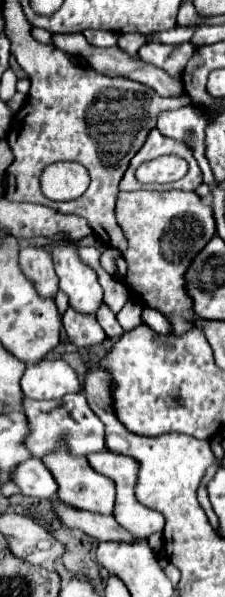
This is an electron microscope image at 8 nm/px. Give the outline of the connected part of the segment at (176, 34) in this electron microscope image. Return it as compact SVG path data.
M175 26L173 30L167 32L155 32L151 36L147 36L149 42L163 42L163 44L181 44L191 40L195 28L183 28L183 26Z

